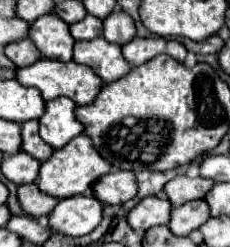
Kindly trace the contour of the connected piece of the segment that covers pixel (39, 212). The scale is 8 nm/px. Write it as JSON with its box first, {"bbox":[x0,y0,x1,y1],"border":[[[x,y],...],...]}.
{"bbox":[17,184,57,218],"border":[[[25,184],[17,188],[17,200],[23,208],[23,212],[31,218],[39,218],[39,216],[47,216],[53,206],[57,206],[57,198],[53,196],[45,196],[39,192],[37,184]]]}

